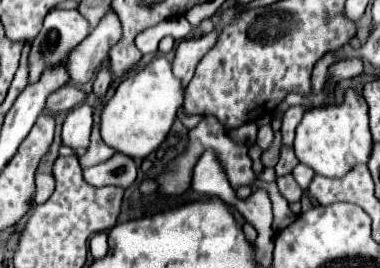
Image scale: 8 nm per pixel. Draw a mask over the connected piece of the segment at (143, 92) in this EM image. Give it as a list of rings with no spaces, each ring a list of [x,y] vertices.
[[[159,55],[145,69],[127,75],[119,83],[115,95],[105,103],[101,111],[99,117],[101,137],[105,145],[111,145],[111,149],[115,151],[133,159],[145,159],[167,137],[181,103],[183,103],[181,81],[171,73],[169,59],[165,55]]]

